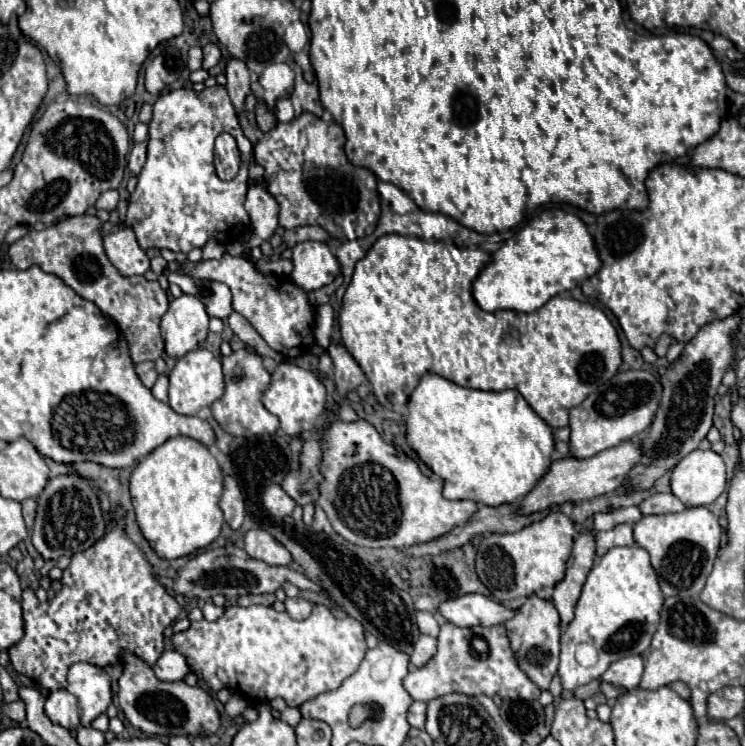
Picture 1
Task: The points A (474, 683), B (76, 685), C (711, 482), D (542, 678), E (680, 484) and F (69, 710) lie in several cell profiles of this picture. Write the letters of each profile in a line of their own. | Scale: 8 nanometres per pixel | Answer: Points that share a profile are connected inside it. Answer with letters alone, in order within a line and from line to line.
A
B
C E
D
F

